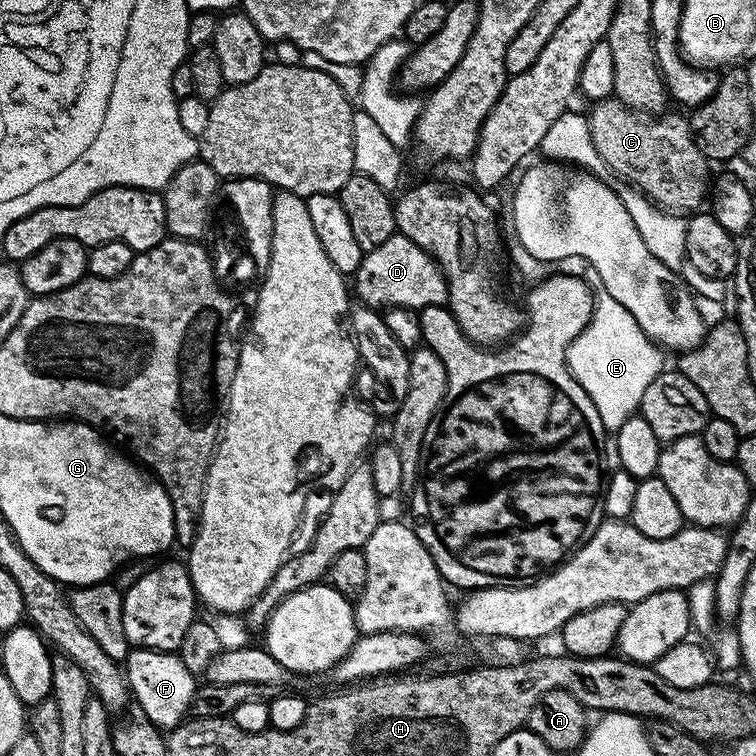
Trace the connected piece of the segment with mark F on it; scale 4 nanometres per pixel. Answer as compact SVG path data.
M132 648L126 659L126 675L128 691L135 707L143 712L155 728L175 730L189 719L198 676L186 668L180 655L149 648Z

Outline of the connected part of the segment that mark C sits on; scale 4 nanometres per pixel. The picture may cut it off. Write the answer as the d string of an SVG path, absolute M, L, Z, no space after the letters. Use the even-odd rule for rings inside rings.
M615 98L597 100L591 108L592 112L587 113L590 138L594 138L594 147L598 150L602 162L606 162L609 173L617 172L624 179L625 185L635 188L665 212L692 214L703 205L700 204L703 200L705 203L710 192L710 176L708 180L710 162L694 142L692 125L687 115L679 116L678 113L668 110L661 115L653 115L649 118L639 111L632 111Z

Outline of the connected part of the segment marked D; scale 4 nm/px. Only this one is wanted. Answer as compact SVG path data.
M399 234L387 238L382 246L364 254L354 273L354 280L355 299L377 310L419 310L426 306L447 305L448 302L448 283L444 280L444 271L436 265L436 259L429 252L423 252L414 242L410 242L410 238Z

